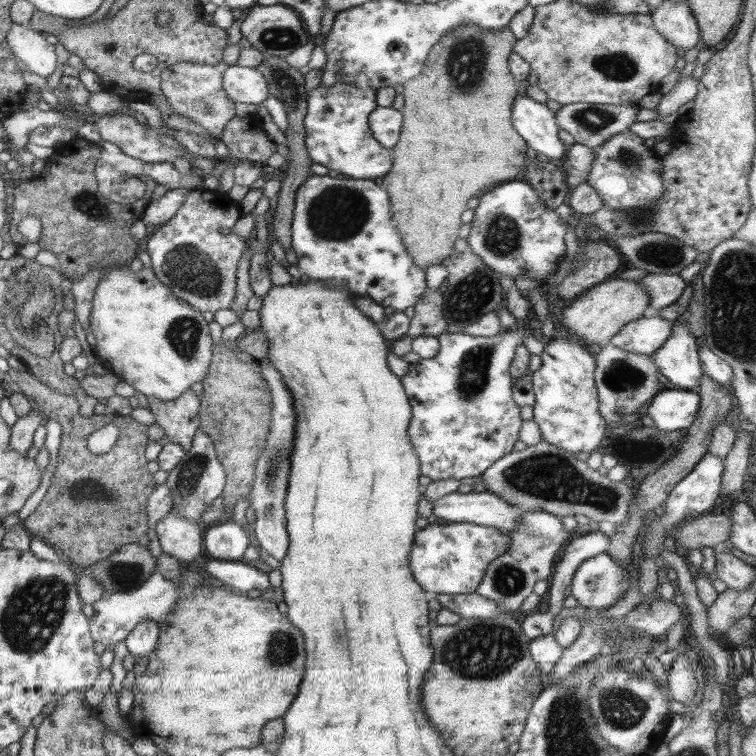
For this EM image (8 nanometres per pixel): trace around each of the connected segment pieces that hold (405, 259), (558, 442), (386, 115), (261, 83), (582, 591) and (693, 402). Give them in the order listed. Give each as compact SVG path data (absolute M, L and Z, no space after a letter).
M308 177L297 188L290 227L296 268L302 277L345 288L351 296L370 298L395 312L413 307L426 289L425 276L405 251L390 211L386 191L373 181Z
M567 334L547 342L539 355L541 366L531 374L535 398L532 419L537 423L541 440L573 454L595 451L609 428L597 411L593 356L581 342Z
M377 107L369 113L367 119L371 134L383 148L391 149L398 141L403 120L402 112L393 107Z
M229 65L221 76L221 86L233 102L257 105L269 95L267 81L255 68Z
M607 553L583 560L569 583L570 595L583 608L607 609L627 590L632 570L621 569Z
M663 387L651 398L646 415L659 430L673 432L687 428L695 420L697 408L699 397L695 391Z

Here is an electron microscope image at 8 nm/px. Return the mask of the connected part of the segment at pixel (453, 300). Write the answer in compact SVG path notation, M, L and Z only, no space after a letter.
M470 250L453 252L443 259L440 265L448 272L445 278L445 291L441 293L442 317L447 325L469 326L485 314L494 312L504 303L503 289L499 282L500 275L483 264L483 261Z

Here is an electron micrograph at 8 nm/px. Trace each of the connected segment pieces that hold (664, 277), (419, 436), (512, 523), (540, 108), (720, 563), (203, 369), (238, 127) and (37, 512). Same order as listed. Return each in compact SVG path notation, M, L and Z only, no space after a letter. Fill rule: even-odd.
M647 273L637 283L649 296L648 317L656 316L662 309L673 305L686 285L678 274Z
M517 325L501 330L492 337L473 337L461 332L443 331L437 336L439 348L433 358L409 363L407 374L402 376L401 381L411 407L407 436L412 450L419 458L421 475L432 481L473 478L483 474L498 458L512 452L522 420L519 407L511 400L512 376L507 370L515 346L522 344L523 336L529 334L529 330Z
M487 490L478 493L455 491L432 502L431 519L435 517L451 523L466 522L493 527L509 535L519 525L521 514L517 514L507 502Z
M515 94L511 104L511 126L526 146L543 154L550 162L559 165L565 159L567 147L557 137L555 114L545 103Z
M715 548L716 563L712 577L719 578L726 584L726 590L739 591L745 589L755 576L752 566L747 565L735 556L723 553L723 550Z
M126 265L107 269L97 282L89 327L95 338L93 352L97 354L96 361L102 364L106 372L117 375L146 398L159 398L167 402L175 400L193 382L200 382L207 374L212 354L207 323L201 313L175 297L167 286L161 284L151 268L143 266L132 272Z
M256 115L231 118L217 139L225 144L227 159L233 162L243 160L264 166L275 152L275 143L267 138Z
M9 367L6 372L39 414L58 422L62 430L58 462L50 485L38 506L22 521L27 534L58 548L63 560L75 562L84 569L107 558L120 546L131 543L148 546L145 505L157 484L153 484L153 475L147 471L147 460L143 456L149 442L147 425L135 422L129 414L121 416L114 412L85 418L77 412L75 398L58 396L28 371ZM111 423L119 430L116 444L106 454L90 454L86 448L87 437Z

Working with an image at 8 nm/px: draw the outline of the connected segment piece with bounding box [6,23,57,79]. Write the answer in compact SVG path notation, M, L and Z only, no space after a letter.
M12 23L11 29L7 30L6 40L11 52L26 64L29 72L45 79L53 74L57 60L53 45L45 41L43 34L27 25Z

